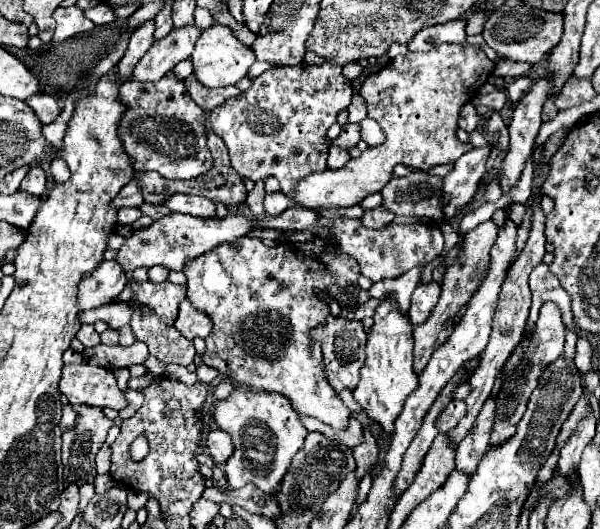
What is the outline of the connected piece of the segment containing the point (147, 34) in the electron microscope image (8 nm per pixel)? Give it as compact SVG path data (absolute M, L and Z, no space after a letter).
M149 19L145 21L141 27L137 27L129 39L129 47L125 51L125 55L121 57L121 61L117 63L119 75L125 79L131 75L133 67L139 63L139 59L147 53L147 49L153 45L153 33L155 33L155 21Z

